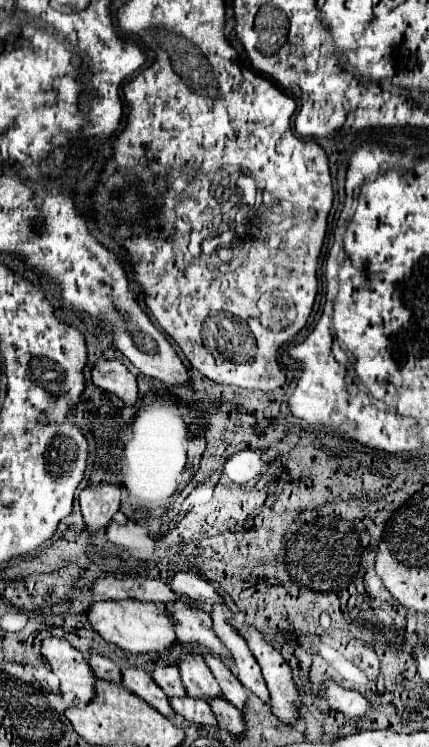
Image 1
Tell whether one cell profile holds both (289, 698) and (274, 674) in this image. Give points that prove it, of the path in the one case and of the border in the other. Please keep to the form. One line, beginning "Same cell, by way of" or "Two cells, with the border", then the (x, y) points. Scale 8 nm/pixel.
Same cell, by way of (288, 685)

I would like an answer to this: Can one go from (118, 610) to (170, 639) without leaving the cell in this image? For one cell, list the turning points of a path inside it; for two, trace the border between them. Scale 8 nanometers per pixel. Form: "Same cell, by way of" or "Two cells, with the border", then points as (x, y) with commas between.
Same cell, by way of (122, 625), (156, 633)

